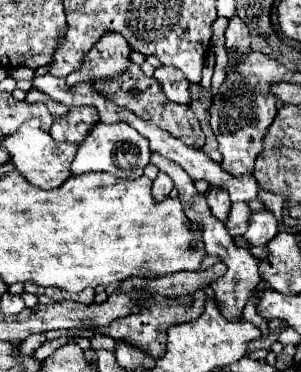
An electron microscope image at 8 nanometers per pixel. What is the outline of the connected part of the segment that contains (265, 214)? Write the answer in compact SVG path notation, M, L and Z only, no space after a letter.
M267 209L267 211L257 211L251 213L249 217L249 229L245 233L245 239L251 247L265 247L277 233L277 219L275 215Z

